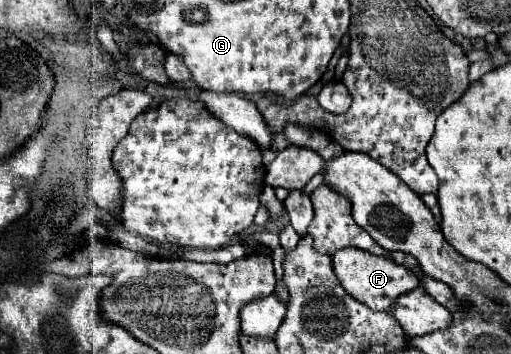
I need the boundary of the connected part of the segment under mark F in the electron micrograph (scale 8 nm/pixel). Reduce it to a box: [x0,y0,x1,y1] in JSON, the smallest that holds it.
[334,247,420,311]

